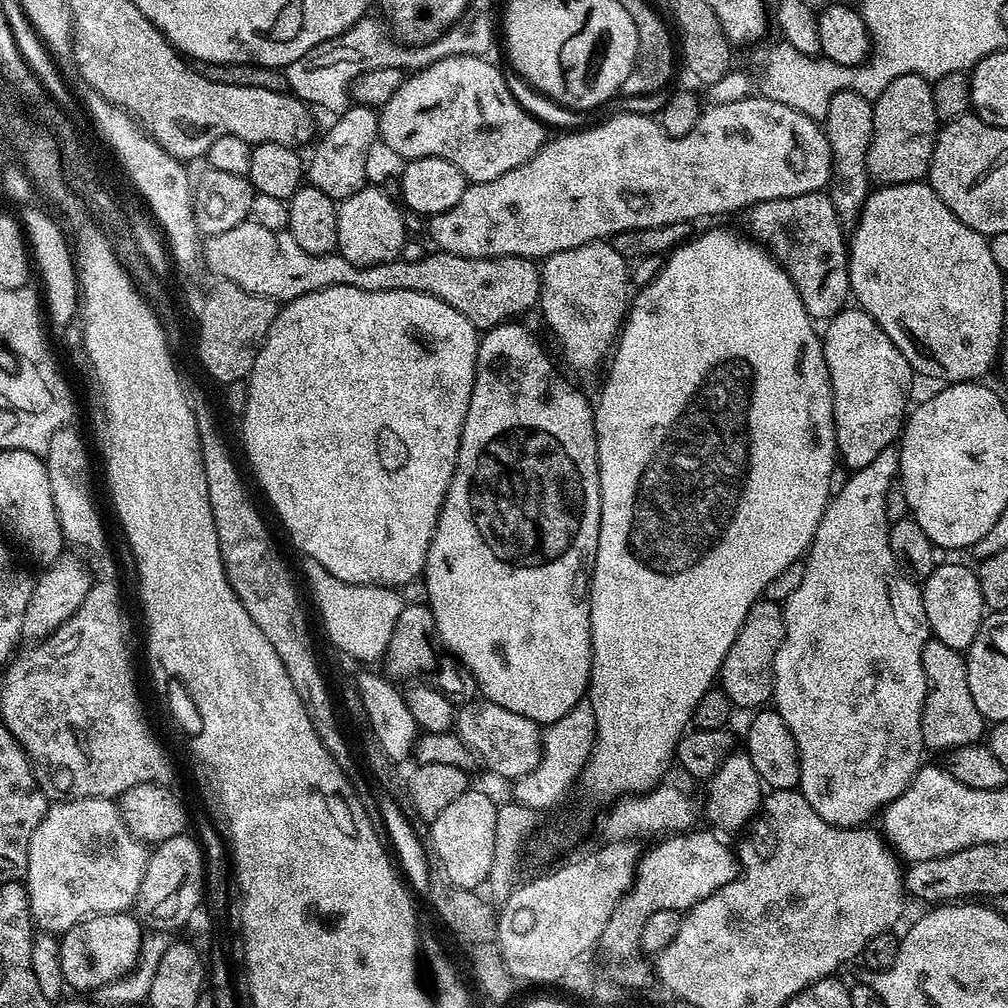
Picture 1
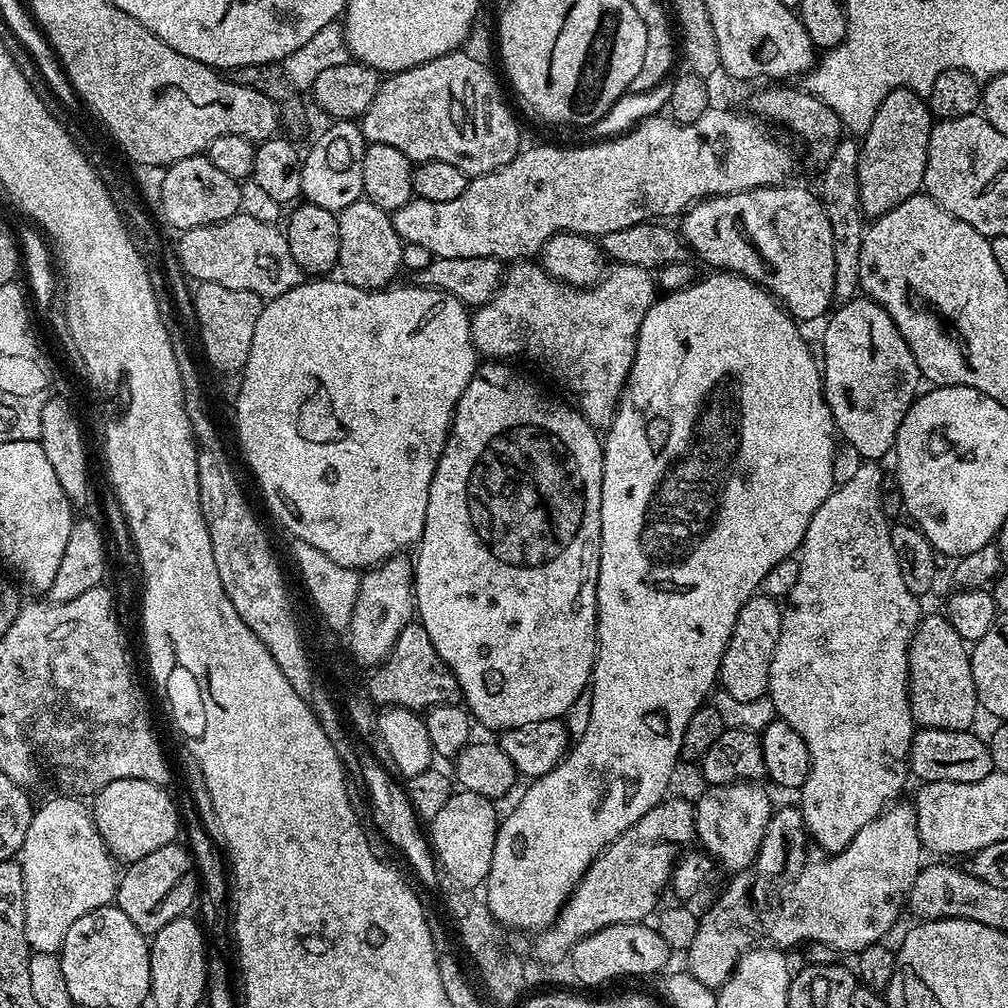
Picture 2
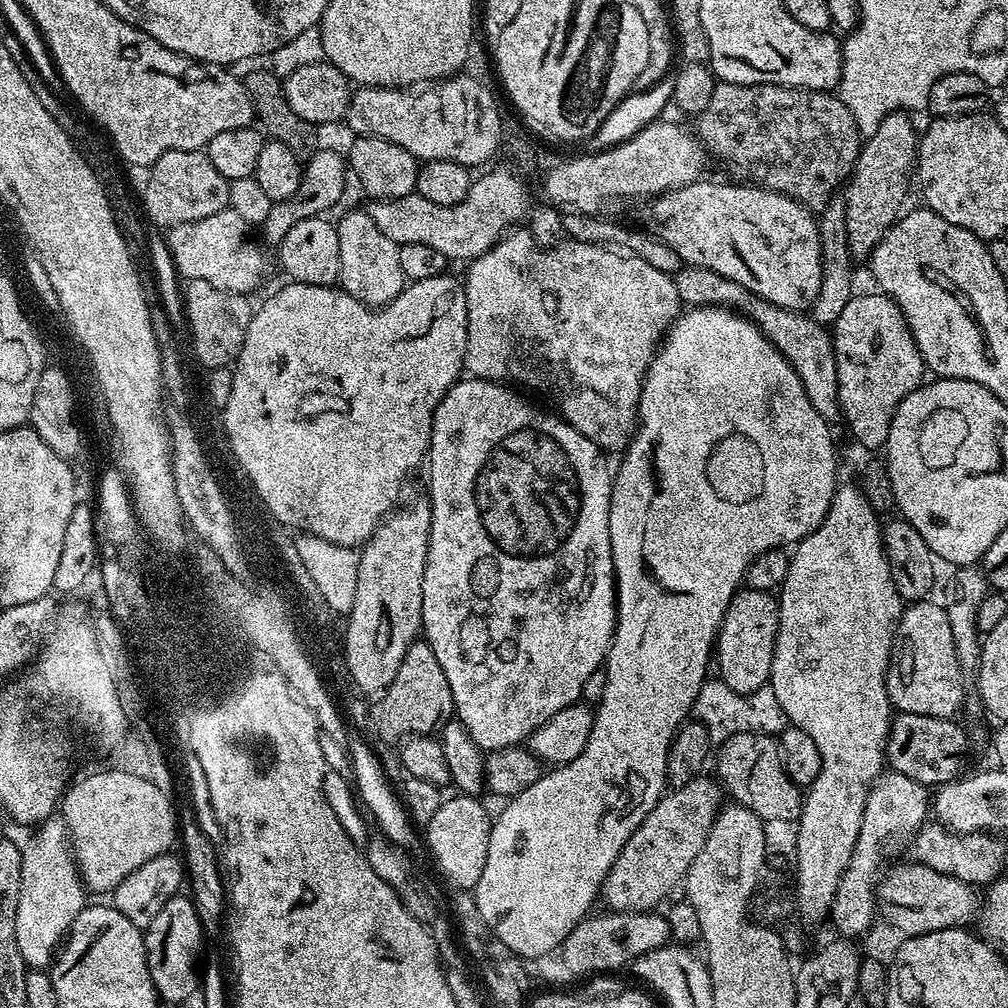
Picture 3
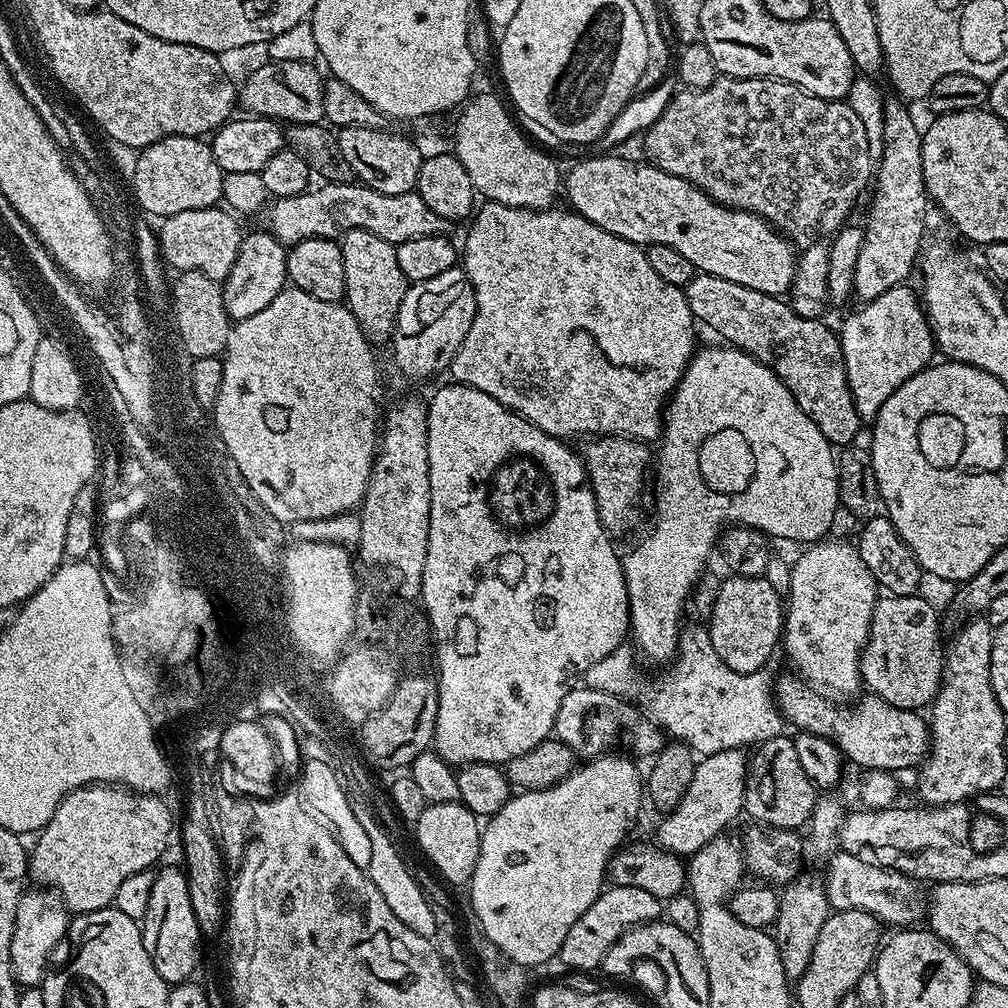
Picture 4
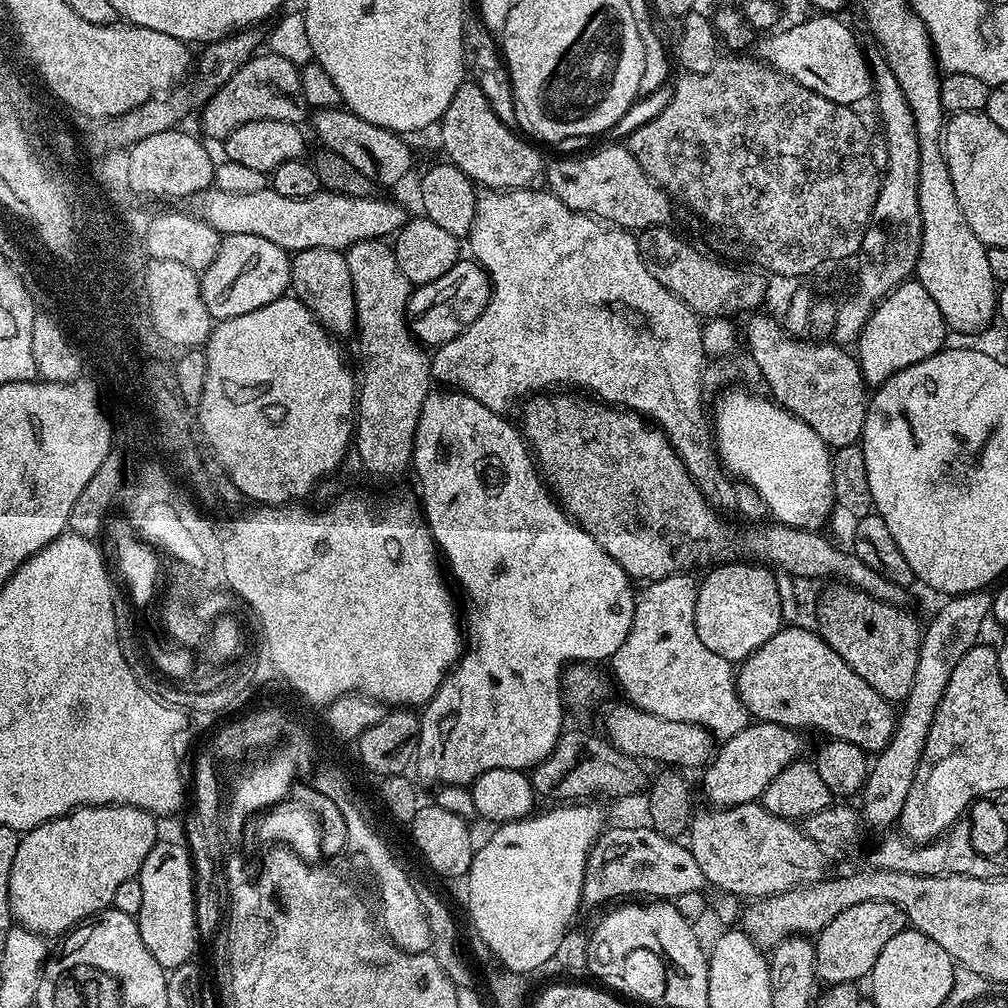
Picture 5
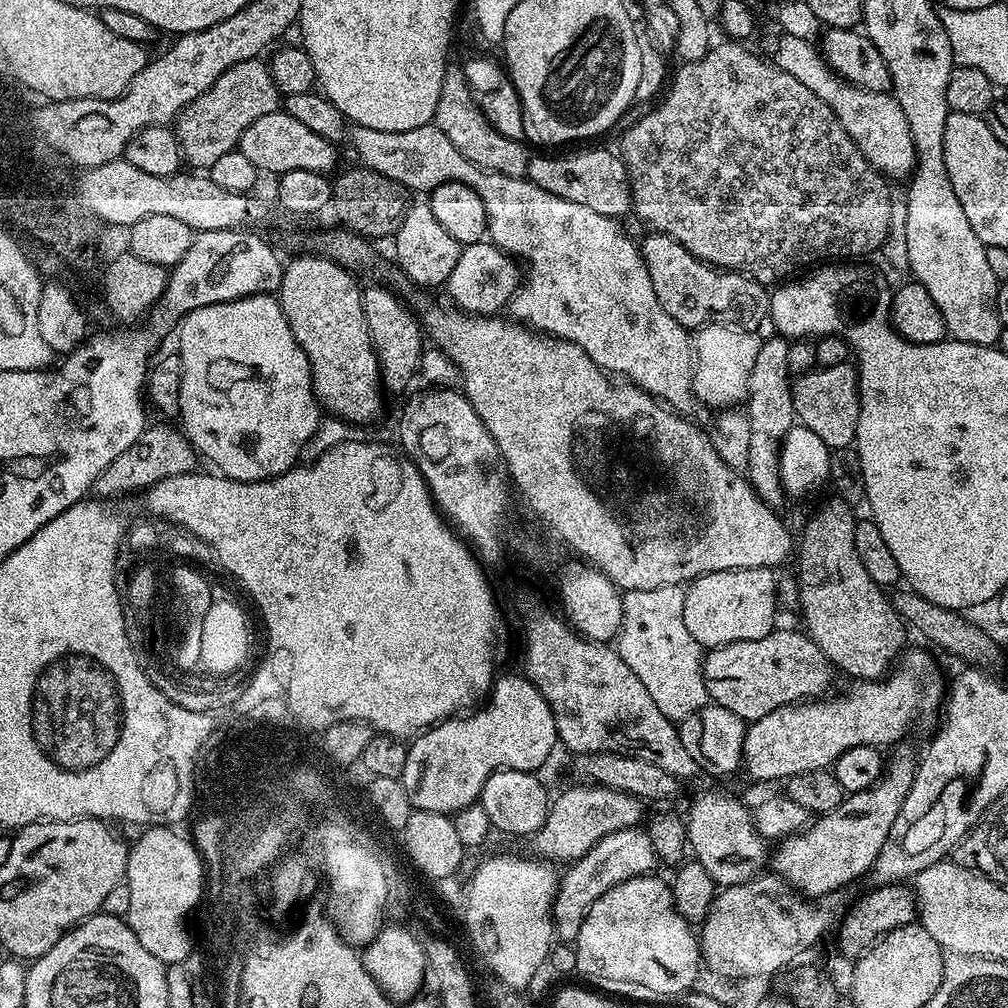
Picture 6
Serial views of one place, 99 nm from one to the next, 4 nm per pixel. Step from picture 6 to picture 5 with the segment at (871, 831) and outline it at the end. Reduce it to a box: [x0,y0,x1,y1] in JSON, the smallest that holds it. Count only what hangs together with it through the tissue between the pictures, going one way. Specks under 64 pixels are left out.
[860,590,992,828]

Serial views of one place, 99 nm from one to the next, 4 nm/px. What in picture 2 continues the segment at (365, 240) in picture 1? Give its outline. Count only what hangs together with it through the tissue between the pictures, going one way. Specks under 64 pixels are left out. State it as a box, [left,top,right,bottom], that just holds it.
[338,198,404,290]

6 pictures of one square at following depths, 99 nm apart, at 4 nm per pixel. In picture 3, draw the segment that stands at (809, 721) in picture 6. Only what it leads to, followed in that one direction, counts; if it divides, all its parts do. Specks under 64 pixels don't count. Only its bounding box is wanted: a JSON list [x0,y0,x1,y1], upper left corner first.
[602,774,722,914]

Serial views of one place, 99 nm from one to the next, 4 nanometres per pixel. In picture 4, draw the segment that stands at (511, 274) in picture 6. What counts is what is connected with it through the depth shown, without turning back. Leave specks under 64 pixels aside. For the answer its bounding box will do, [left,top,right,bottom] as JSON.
[390,266,476,376]

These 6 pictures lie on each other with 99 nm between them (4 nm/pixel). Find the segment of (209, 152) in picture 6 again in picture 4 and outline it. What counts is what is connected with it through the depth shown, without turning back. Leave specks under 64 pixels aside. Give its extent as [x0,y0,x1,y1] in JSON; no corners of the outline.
[238,62,324,124]

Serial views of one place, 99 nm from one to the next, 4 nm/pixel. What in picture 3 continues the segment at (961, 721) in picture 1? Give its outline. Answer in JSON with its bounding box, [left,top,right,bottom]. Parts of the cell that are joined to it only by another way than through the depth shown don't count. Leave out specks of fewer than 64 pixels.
[886,599,964,719]

